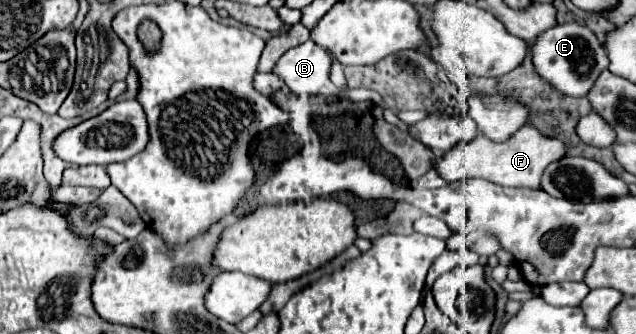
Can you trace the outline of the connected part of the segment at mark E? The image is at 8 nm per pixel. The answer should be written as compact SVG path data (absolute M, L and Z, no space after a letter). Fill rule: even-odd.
M575 22L557 24L547 30L547 34L539 36L531 46L531 58L535 72L545 82L549 82L557 92L573 98L585 98L595 86L599 74L609 66L609 58L601 40L587 26L579 26Z

